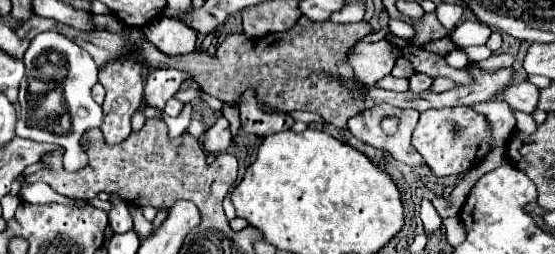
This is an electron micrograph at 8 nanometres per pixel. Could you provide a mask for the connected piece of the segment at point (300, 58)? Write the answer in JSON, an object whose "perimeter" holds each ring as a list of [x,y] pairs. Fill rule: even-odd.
{"perimeter":[[[32,16],[30,20],[26,20],[24,24],[20,24],[16,28],[16,34],[20,38],[34,38],[36,34],[40,32],[46,32],[46,30],[56,30],[68,38],[72,38],[80,48],[86,48],[88,53],[92,56],[99,68],[104,67],[118,58],[132,58],[136,60],[138,64],[142,64],[142,82],[146,84],[146,78],[148,78],[148,70],[150,68],[178,68],[178,70],[190,70],[194,74],[194,82],[200,84],[200,88],[222,100],[222,102],[228,102],[228,104],[238,104],[240,102],[240,96],[248,90],[248,88],[254,88],[256,92],[256,102],[260,106],[268,106],[276,112],[294,112],[294,110],[308,110],[308,112],[316,112],[320,114],[324,120],[328,120],[332,126],[336,128],[344,128],[348,118],[352,118],[354,114],[362,114],[364,110],[370,110],[372,106],[378,106],[378,104],[392,104],[396,108],[414,108],[418,112],[424,112],[428,108],[448,108],[448,106],[472,106],[476,102],[486,102],[486,100],[492,100],[498,92],[502,92],[508,84],[510,84],[510,78],[514,74],[512,68],[502,68],[502,70],[496,70],[496,72],[480,72],[476,66],[468,66],[468,72],[474,76],[474,84],[472,86],[458,86],[454,90],[448,90],[448,92],[432,92],[432,90],[424,90],[424,92],[390,92],[390,90],[382,90],[378,86],[362,86],[362,82],[358,82],[358,78],[354,78],[354,70],[352,66],[348,64],[348,52],[368,34],[374,32],[374,28],[368,24],[368,22],[358,22],[358,24],[332,24],[330,20],[324,20],[324,22],[312,22],[310,18],[302,16],[298,20],[298,24],[292,28],[292,30],[286,30],[286,32],[278,32],[278,34],[270,34],[270,36],[264,36],[264,38],[254,38],[254,40],[246,40],[244,34],[232,34],[228,36],[220,46],[218,46],[218,52],[216,56],[210,56],[206,52],[198,54],[198,52],[190,52],[190,54],[180,54],[180,56],[168,56],[168,54],[162,54],[156,46],[152,46],[148,40],[142,40],[140,44],[132,44],[128,40],[128,32],[122,30],[120,34],[114,34],[114,32],[94,30],[90,34],[86,32],[78,32],[70,26],[64,26],[60,22],[54,22],[50,18],[40,18],[40,16]]]}

